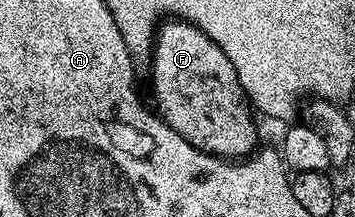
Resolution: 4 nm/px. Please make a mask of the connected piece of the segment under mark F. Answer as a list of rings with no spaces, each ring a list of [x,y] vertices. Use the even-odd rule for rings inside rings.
[[[164,20],[155,34],[155,43],[149,54],[150,61],[151,93],[159,100],[158,116],[169,127],[173,127],[181,139],[204,153],[212,153],[224,159],[243,159],[256,152],[255,121],[251,118],[253,106],[241,87],[241,79],[237,79],[237,71],[233,71],[233,63],[229,63],[225,51],[221,51],[221,47],[217,47],[209,35],[188,21]]]

